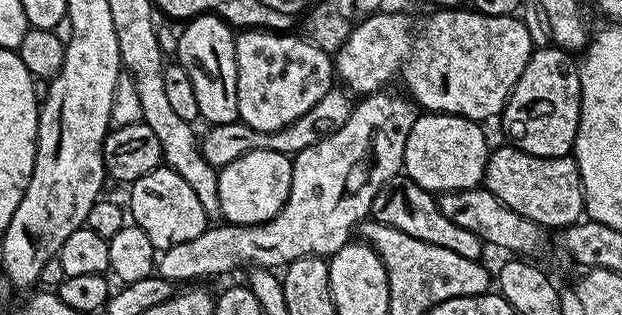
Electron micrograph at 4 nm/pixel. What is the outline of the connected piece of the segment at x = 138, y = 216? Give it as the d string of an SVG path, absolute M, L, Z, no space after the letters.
M159 167L148 171L148 175L140 175L140 179L136 179L129 189L129 220L138 225L140 231L148 235L148 239L152 239L155 250L176 247L176 243L188 243L208 228L208 218L204 206L200 203L200 198L172 168Z

